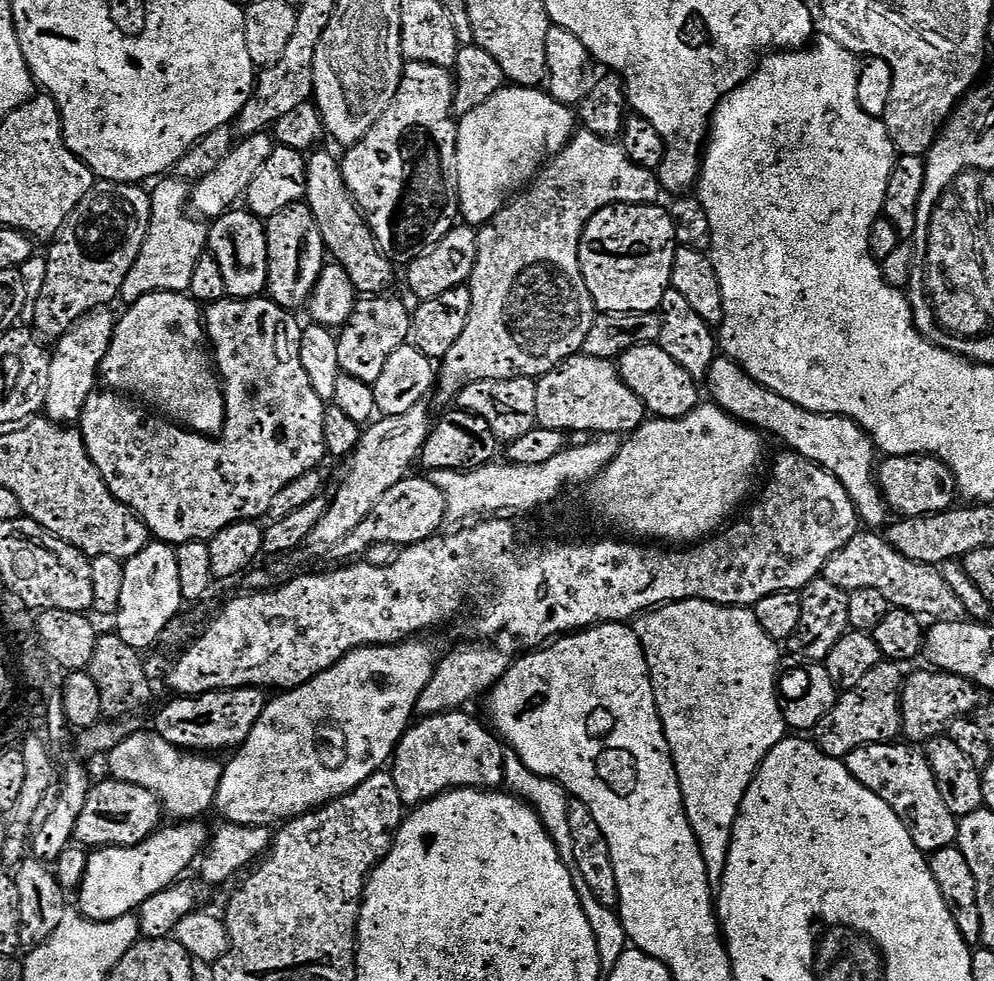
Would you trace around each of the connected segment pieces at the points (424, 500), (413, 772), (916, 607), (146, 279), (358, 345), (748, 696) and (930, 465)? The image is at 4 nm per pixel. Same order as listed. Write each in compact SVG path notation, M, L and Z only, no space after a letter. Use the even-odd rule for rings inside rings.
M417 474L409 475L398 486L394 486L378 502L372 513L356 527L350 537L351 543L368 548L371 544L400 544L407 546L423 540L431 540L441 531L444 519L450 516L450 502L444 492L430 478L424 480Z
M468 710L417 719L397 742L390 761L390 771L398 785L398 794L402 794L402 802L406 806L419 806L453 788L499 789L505 783L506 748L501 737L488 728L472 720Z
M859 530L846 546L834 553L827 562L822 576L841 588L843 592L854 590L882 590L886 602L893 609L904 609L919 618L929 616L929 621L962 620L966 613L958 594L942 578L939 567L910 562L890 546L890 542L879 531Z
M164 178L156 186L157 188L153 187L150 192L152 197L152 221L150 222L148 237L124 283L123 295L128 296L129 301L141 300L143 296L151 292L187 293L190 282L194 278L194 266L198 262L198 258L205 255L208 248L208 228L199 219L193 218L194 220L191 220L188 217L188 214L190 215L189 185L179 178Z
M372 294L361 299L352 317L338 332L341 373L375 385L394 350L409 343L413 332L413 313L402 301L395 300L392 294Z
M678 600L674 604L662 604L659 608L653 608L651 612L645 612L634 620L634 627L636 629L636 636L640 639L640 645L644 647L644 657L648 663L648 673L652 675L652 689L656 695L656 711L660 714L660 721L664 727L664 733L666 734L666 742L670 746L672 751L672 761L676 767L676 773L678 774L678 782L682 786L682 798L684 799L684 809L688 815L688 821L690 826L694 830L694 834L698 838L698 846L702 850L702 858L706 862L706 870L708 871L708 878L713 882L719 882L724 879L724 871L726 870L726 858L730 854L730 846L732 845L732 831L734 830L734 822L738 818L738 810L742 806L742 798L746 794L746 790L750 786L750 782L756 777L756 772L762 766L762 762L766 758L766 754L770 754L770 750L774 750L774 746L778 746L778 742L785 739L786 725L784 722L784 715L780 709L780 697L776 694L776 677L778 675L778 669L781 667L782 659L780 660L780 652L778 649L777 641L770 638L770 634L766 634L766 630L762 630L762 626L758 626L758 618L755 611L748 606L729 606L726 604L711 604L708 600Z
M884 456L878 464L878 483L889 509L901 517L938 514L958 500L954 474L937 456Z

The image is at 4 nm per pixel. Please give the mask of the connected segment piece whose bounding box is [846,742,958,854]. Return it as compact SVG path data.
M900 743L858 746L858 750L854 750L846 758L850 774L858 782L862 782L866 790L878 794L878 798L882 798L882 802L886 802L886 806L890 806L894 814L898 814L920 852L931 854L953 847L956 844L958 817L950 814L946 802L942 802L938 782L934 782L934 774L923 751L911 743Z

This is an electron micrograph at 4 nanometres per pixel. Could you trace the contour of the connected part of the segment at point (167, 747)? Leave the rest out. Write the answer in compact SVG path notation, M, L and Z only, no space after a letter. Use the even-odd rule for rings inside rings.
M137 730L123 740L121 744L116 746L112 752L109 752L106 757L108 763L107 775L114 780L121 780L122 782L130 782L134 786L142 786L151 792L159 795L160 802L165 813L168 812L176 822L192 822L200 816L203 812L212 812L216 803L216 795L220 789L220 779L224 773L223 767L218 763L215 764L215 759L200 758L197 759L195 755L185 754L181 749L176 748L170 742L166 742L163 735L156 734L151 736L148 732Z

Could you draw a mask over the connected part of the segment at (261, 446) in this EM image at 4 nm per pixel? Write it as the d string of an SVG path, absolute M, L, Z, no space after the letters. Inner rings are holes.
M225 298L217 300L215 304L207 305L206 331L211 347L218 357L218 368L222 373L222 383L224 385L224 431L215 438L203 436L201 432L191 431L163 415L149 410L143 403L111 390L97 390L86 402L84 413L78 421L78 430L84 435L84 445L94 462L94 466L98 466L98 470L104 475L104 481L110 490L110 494L114 494L114 498L118 498L126 507L131 508L143 520L149 533L157 541L173 546L179 546L191 540L207 542L212 539L214 534L218 534L218 530L226 530L226 526L230 526L234 522L239 520L259 521L260 516L273 511L274 498L278 498L278 494L282 494L282 490L286 490L286 486L290 486L296 478L302 478L308 472L317 471L321 467L320 463L326 460L328 450L326 434L324 433L326 401L316 393L310 382L310 374L306 374L306 366L302 366L304 328L292 316L295 315L289 309L283 308L281 304L276 304L270 298L253 298L250 300Z

